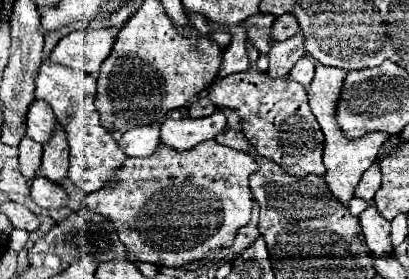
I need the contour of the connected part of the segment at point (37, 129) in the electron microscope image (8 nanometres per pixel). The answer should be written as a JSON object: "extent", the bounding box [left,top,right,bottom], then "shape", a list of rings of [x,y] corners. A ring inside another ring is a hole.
{"extent":[26,100,56,144],"shape":[[[34,100],[26,116],[26,134],[32,140],[44,144],[50,138],[54,126],[56,120],[54,120],[54,112],[50,112],[50,104],[46,104],[44,100]]]}

